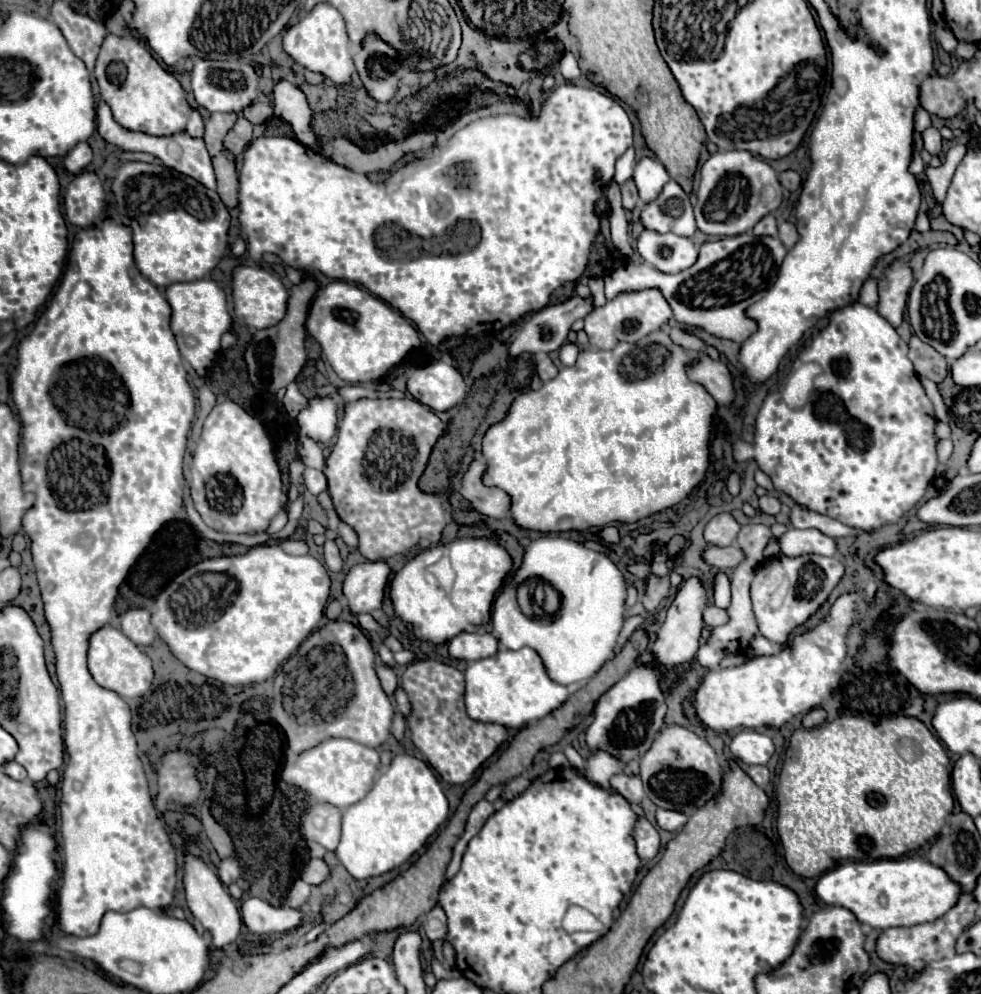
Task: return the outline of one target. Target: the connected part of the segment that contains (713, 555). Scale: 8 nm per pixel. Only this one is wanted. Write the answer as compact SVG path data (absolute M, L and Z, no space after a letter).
M707 546L701 552L703 562L707 562L715 570L723 568L735 568L743 562L743 552L737 546L727 546L727 548L717 548L717 546Z

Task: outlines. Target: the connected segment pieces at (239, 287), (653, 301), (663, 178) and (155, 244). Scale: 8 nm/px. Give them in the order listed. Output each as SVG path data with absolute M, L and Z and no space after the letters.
M239 266L233 272L233 302L235 302L235 318L245 324L245 326L253 326L253 328L269 328L275 326L277 322L281 322L281 318L287 312L287 290L283 286L283 282L269 274L267 270L255 268L255 266Z
M641 290L633 294L621 294L601 308L595 308L585 318L585 332L589 342L599 350L615 348L619 342L637 342L639 338L659 330L671 318L671 308L659 290Z
M641 158L635 166L633 180L639 190L639 198L643 202L651 202L657 198L663 184L669 180L669 174L657 158Z
M119 162L113 176L111 192L117 206L117 222L129 226L135 244L135 264L139 272L155 286L169 286L171 282L195 282L205 278L227 250L229 238L229 212L215 190L207 190L197 180L177 174L175 170L161 164L143 162Z

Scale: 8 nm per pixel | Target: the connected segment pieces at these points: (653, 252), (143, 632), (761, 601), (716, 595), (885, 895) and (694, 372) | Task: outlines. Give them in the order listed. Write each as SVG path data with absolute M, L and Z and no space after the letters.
M643 230L637 238L637 252L647 264L665 274L687 270L697 260L697 248L693 240L677 236L673 232L657 234L651 230Z
M133 608L121 614L121 630L131 638L139 648L149 646L155 640L155 628L151 626L151 614L143 608Z
M805 554L805 556L777 556L763 562L755 578L751 582L751 600L753 600L753 612L759 624L759 632L775 642L785 644L789 634L805 624L829 598L831 590L837 586L837 582L843 576L843 564L831 556L817 556L817 554Z
M717 572L713 578L713 604L719 608L727 608L731 602L729 576L725 572Z
M920 856L874 861L847 861L827 870L815 884L815 894L823 904L843 906L855 914L861 924L877 930L893 926L915 926L941 918L955 906L961 888L947 874L925 862Z
M697 354L697 362L689 364L687 374L691 380L699 382L719 404L731 404L733 400L733 382L727 366L719 360L709 358L707 354Z

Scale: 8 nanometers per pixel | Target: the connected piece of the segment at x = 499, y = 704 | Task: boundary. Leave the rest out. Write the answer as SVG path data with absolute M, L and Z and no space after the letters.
M533 648L501 650L491 658L469 662L465 686L467 714L473 720L503 724L505 728L523 728L547 716L569 698L569 690L547 676L543 660Z

